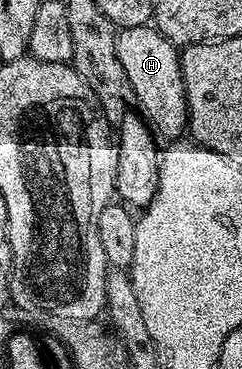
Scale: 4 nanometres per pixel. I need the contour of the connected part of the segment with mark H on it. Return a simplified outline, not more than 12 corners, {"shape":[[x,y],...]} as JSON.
{"shape":[[123,27],[116,53],[134,103],[166,141],[188,131],[179,48]]}

